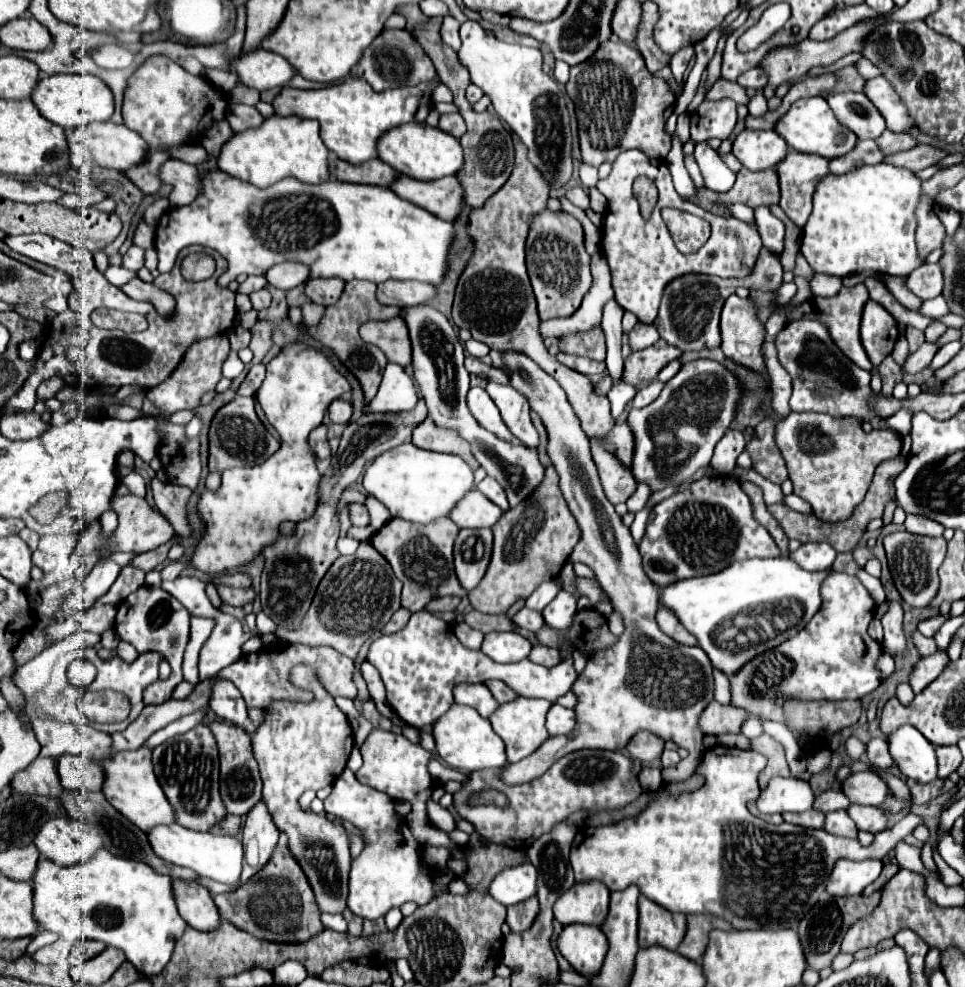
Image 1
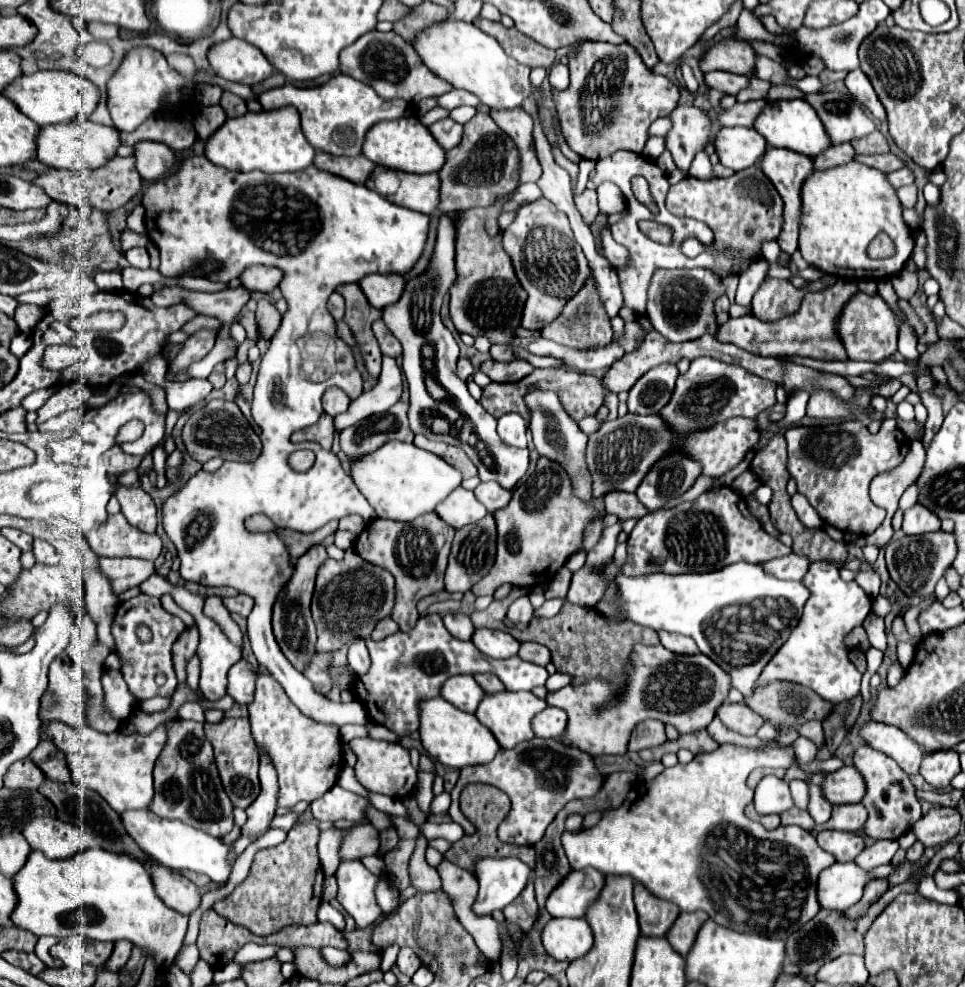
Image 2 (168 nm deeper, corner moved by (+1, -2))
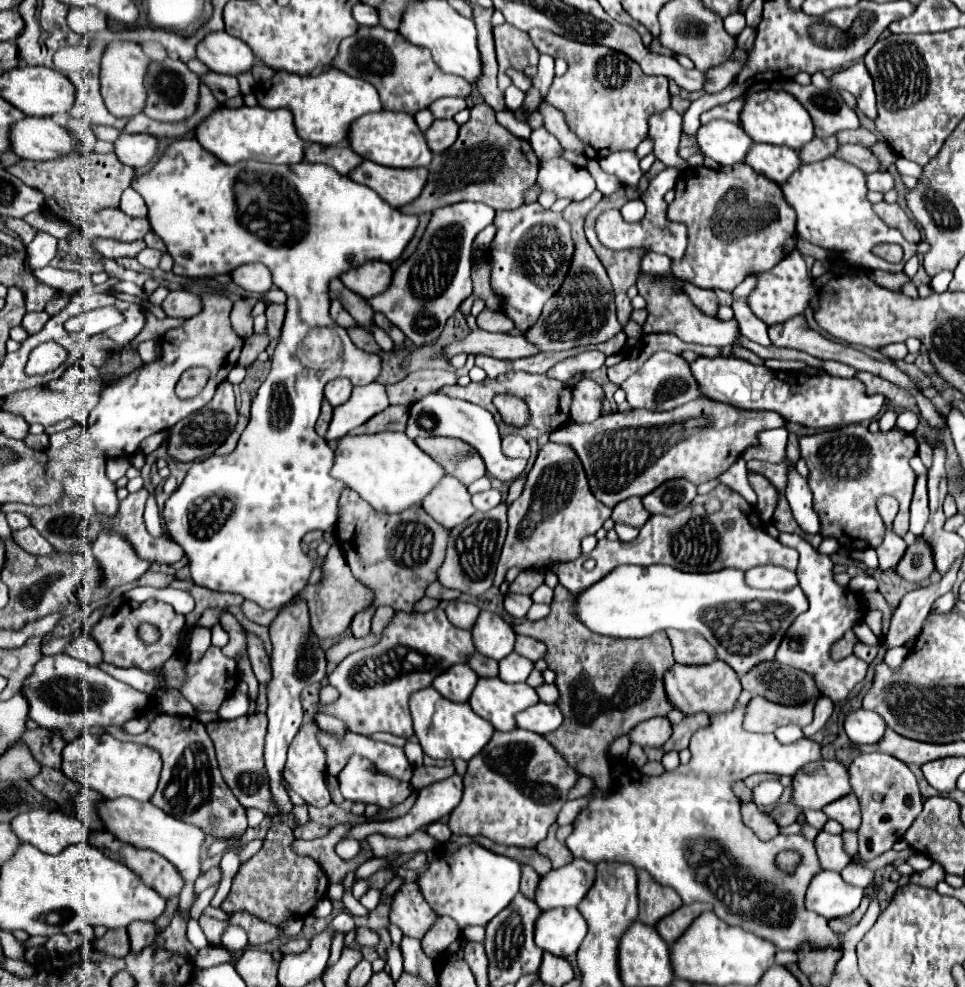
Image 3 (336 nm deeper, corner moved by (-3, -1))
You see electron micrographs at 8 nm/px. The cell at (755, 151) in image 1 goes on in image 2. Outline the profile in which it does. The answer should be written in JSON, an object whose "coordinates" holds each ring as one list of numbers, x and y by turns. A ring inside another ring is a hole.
{"coordinates":[[722,128,714,144,720,162,734,172,756,166,768,150,768,142,756,128]]}

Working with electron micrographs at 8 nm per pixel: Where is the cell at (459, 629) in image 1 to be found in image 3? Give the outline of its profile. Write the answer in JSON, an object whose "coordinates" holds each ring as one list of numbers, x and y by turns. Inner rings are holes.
{"coordinates":[[450,601,446,605,446,615,450,619,452,625,460,627,460,629,472,629,474,621,478,619,480,607,474,603,466,603,466,601]]}

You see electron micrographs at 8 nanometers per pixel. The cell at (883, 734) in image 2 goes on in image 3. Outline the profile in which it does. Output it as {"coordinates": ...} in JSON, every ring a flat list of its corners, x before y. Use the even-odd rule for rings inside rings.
{"coordinates":[[862,707,856,711,848,711,844,717,844,731,852,743,860,745,878,743,878,739,884,737,884,729,886,729,884,719,878,713,866,711]]}

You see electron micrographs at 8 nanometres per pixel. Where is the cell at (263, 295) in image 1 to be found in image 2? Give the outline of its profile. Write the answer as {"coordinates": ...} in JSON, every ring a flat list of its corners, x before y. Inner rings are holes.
{"coordinates":[[260,298,260,300,258,300,256,318,258,318,262,330,270,330,270,332,272,332,272,330,276,330,278,324,280,324,280,314,278,314,278,310,276,310,272,304,268,304,266,298]]}

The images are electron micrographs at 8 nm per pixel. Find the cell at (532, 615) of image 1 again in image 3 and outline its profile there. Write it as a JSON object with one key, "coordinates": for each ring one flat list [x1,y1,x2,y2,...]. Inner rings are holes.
{"coordinates":[[506,593,506,597,504,597,504,609,506,609,512,617,526,617,530,605,532,605,532,599,530,599,528,595]]}

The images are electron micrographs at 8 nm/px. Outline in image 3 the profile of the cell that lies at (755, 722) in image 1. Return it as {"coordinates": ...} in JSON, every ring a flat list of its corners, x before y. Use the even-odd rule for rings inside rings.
{"coordinates":[[786,725,786,727,776,729,776,737,780,739,780,743,792,743,792,741,802,739,804,733,802,733,802,729,796,727,796,725]]}

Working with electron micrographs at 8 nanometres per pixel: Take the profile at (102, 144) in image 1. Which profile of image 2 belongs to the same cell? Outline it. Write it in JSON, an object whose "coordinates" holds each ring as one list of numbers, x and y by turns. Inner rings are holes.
{"coordinates":[[90,120,44,126,36,138,38,160,52,168,66,168,66,170,100,168,116,156,118,146,120,146,120,132,114,126,102,126]]}

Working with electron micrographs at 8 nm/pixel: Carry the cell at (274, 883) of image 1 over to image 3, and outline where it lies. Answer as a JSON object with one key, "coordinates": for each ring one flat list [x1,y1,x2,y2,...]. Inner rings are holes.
{"coordinates":[[284,823,272,825,264,839,262,851,256,853,246,863,242,863,242,867,238,869,232,881,230,893,220,907,228,913,248,911,272,925,280,925,282,921,294,917,306,917,308,913,312,913,314,905,326,895,328,877,314,859,300,857,292,851,290,847,292,839,294,835,288,825]]}

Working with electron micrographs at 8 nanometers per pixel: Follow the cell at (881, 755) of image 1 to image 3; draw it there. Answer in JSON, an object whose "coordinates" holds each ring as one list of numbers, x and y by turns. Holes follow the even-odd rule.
{"coordinates":[[860,753,848,767,852,793,862,807,862,825,858,829,858,857,874,859,902,839,906,829,922,811,920,789,914,773,896,757,884,753]]}

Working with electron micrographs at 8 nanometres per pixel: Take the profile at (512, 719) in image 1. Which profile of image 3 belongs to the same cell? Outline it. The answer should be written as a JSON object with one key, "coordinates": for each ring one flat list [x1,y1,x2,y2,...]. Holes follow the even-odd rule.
{"coordinates":[[480,677,470,699,472,711,494,725,498,731,510,731,516,727,514,715,538,703,536,691,526,683,504,683,498,677]]}

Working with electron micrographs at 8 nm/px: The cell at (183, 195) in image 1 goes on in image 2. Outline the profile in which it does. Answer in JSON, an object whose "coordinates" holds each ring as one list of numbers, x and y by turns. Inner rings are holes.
{"coordinates":[[140,142,136,144,136,168,140,172,140,176,148,182,158,182,162,178,166,178,174,164,176,164,176,156,174,152,160,142]]}

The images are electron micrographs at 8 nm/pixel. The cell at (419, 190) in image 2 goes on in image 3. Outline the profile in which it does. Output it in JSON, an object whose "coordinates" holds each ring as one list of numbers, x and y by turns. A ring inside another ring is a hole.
{"coordinates":[[362,161,348,177,360,185,376,191,388,205,404,207,412,203,424,189,428,171,424,167,416,169,394,169,382,167,372,161]]}

